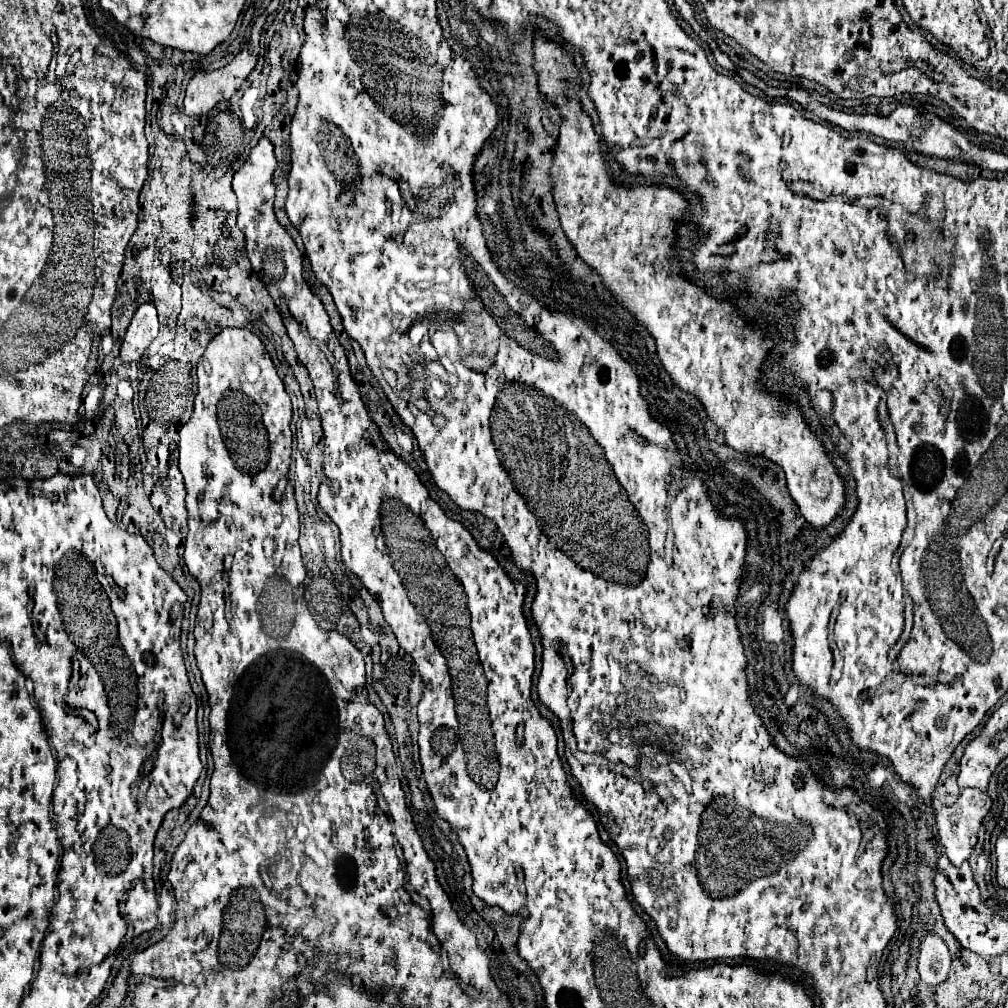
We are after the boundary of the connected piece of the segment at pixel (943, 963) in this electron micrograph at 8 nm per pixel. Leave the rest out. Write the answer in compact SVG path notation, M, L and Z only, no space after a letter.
M935 934L925 936L919 948L919 962L917 962L921 980L927 982L929 986L937 986L945 982L949 974L949 966L951 966L951 958L947 946Z

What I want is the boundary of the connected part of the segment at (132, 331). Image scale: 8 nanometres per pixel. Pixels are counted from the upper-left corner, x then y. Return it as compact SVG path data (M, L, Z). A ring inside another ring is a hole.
M145 302L131 316L131 324L127 326L127 332L121 344L121 360L125 364L137 362L143 350L149 346L149 342L157 336L157 332L159 332L157 310L151 302Z

